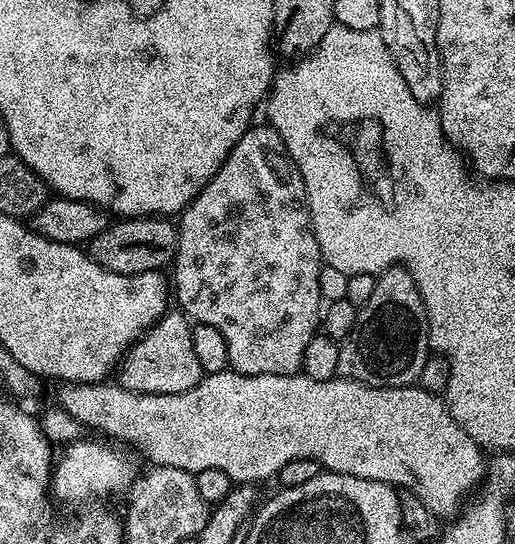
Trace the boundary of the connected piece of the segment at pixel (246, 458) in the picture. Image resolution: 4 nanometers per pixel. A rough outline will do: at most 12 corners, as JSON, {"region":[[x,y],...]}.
{"region":[[210,373],[56,404],[154,466],[291,459],[456,518],[487,457],[416,384]]}

